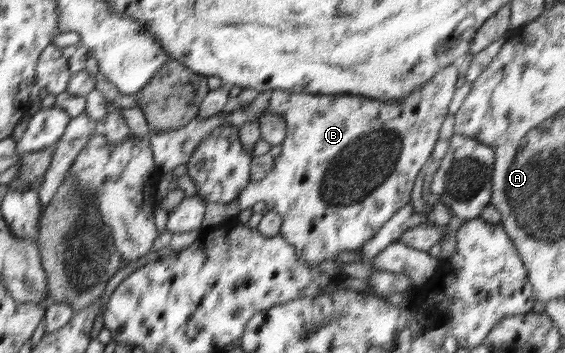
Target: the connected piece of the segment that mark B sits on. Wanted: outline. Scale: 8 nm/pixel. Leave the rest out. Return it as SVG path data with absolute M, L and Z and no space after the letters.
M463 57L437 72L429 82L409 97L399 102L383 102L372 98L363 98L356 94L311 94L305 92L283 92L271 89L259 93L257 98L242 110L229 114L219 113L207 119L193 118L185 127L152 133L150 149L155 165L163 172L170 172L177 166L185 166L192 153L221 124L229 124L235 129L243 124L258 121L261 115L281 115L286 123L286 137L283 151L274 159L272 171L262 180L250 181L236 199L240 211L253 207L258 201L264 201L266 207L278 213L282 219L280 235L295 248L296 254L306 264L319 264L333 260L337 253L345 250L358 250L385 225L401 207L411 203L411 190L433 152L440 128L448 115L455 84L460 78L458 70Z

